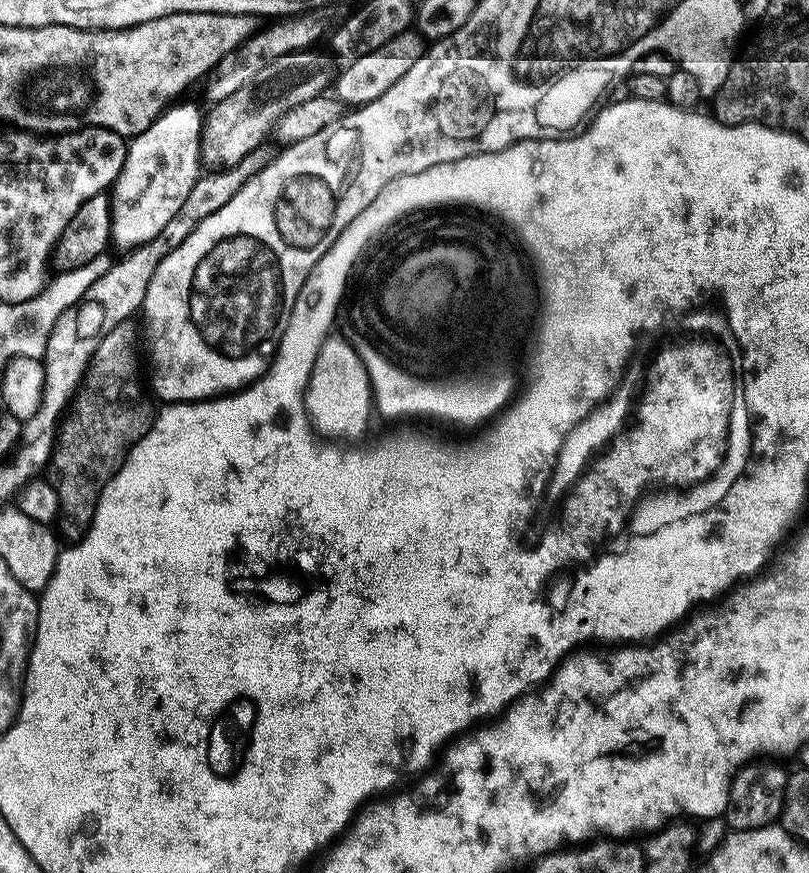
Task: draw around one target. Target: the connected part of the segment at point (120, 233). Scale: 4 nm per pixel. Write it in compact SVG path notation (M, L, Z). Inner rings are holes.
M173 103L157 116L156 121L144 132L131 137L127 145L125 162L110 188L112 201L112 239L122 250L131 250L150 242L182 210L184 199L194 190L194 182L202 175L201 137L205 117L192 104Z

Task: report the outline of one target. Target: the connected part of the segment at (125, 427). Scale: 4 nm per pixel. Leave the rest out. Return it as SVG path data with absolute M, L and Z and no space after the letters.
M115 328L100 339L80 391L56 434L56 449L48 461L46 480L57 494L59 515L72 532L79 533L93 523L102 490L125 464L130 446L138 439L136 428L143 429L150 420L140 405L139 386L128 377L132 372L132 360L128 357L132 336L126 329Z

